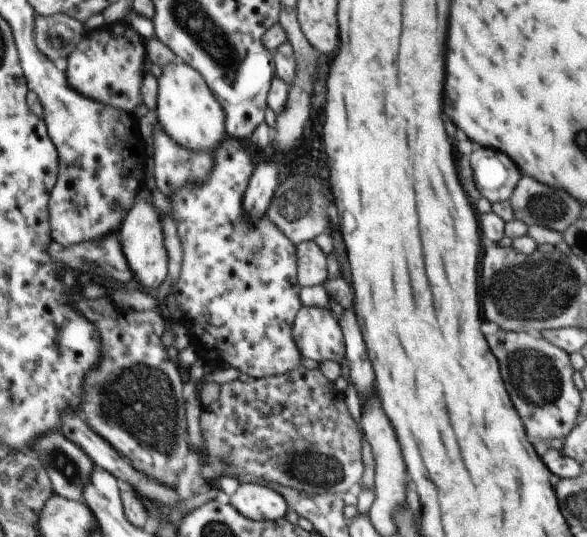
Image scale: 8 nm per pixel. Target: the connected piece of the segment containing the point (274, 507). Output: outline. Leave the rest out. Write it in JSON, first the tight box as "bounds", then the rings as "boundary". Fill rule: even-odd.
{"bounds":[230,483,287,521],"boundary":[[[241,483],[230,496],[230,503],[245,518],[254,521],[282,520],[287,514],[287,503],[279,492],[266,484]]]}

